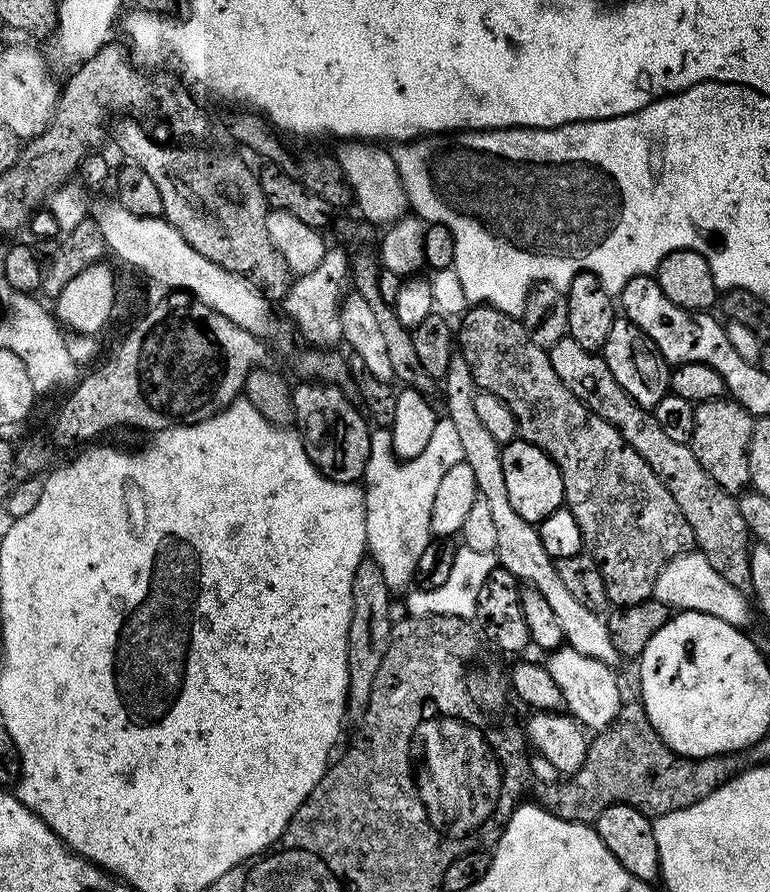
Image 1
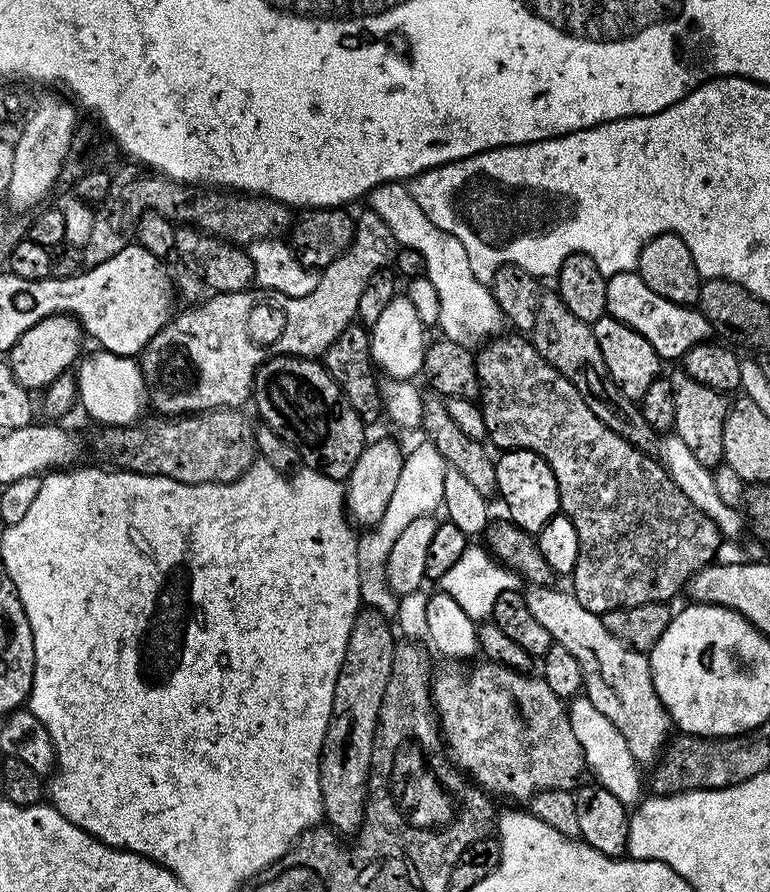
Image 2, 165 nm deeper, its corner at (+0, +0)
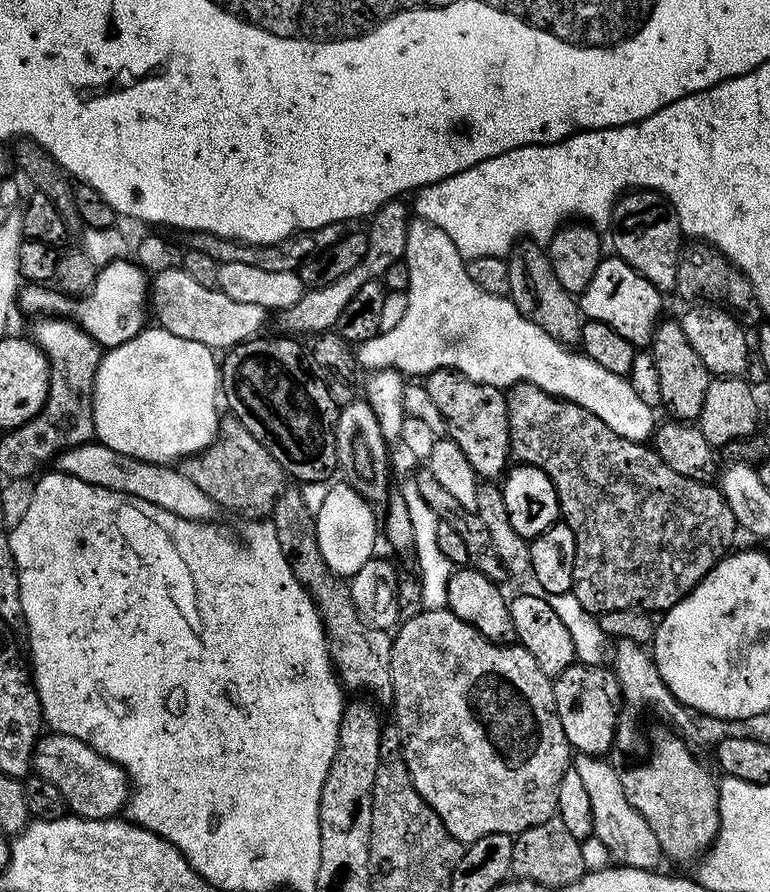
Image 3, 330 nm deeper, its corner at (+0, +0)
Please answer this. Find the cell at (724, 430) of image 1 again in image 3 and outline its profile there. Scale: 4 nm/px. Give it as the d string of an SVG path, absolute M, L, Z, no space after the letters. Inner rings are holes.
M661 319L652 336L650 351L654 358L654 367L658 370L663 411L668 411L672 415L669 417L676 422L699 421L702 414L702 401L706 398L706 390L714 377L706 370L702 358L698 358L694 346L690 346L686 334L682 334L679 319Z

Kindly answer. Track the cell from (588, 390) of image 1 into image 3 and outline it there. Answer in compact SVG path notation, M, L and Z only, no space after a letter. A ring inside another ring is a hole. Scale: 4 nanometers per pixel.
M524 242L512 249L507 261L510 278L507 297L512 305L558 343L565 346L579 345L585 317L581 313L577 297L568 292L562 282L558 282L547 251L539 243Z

